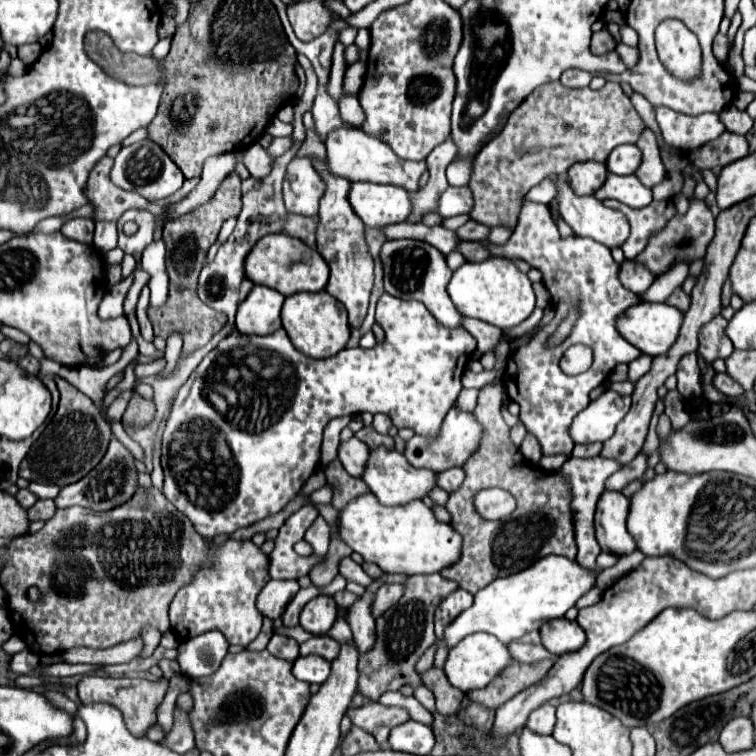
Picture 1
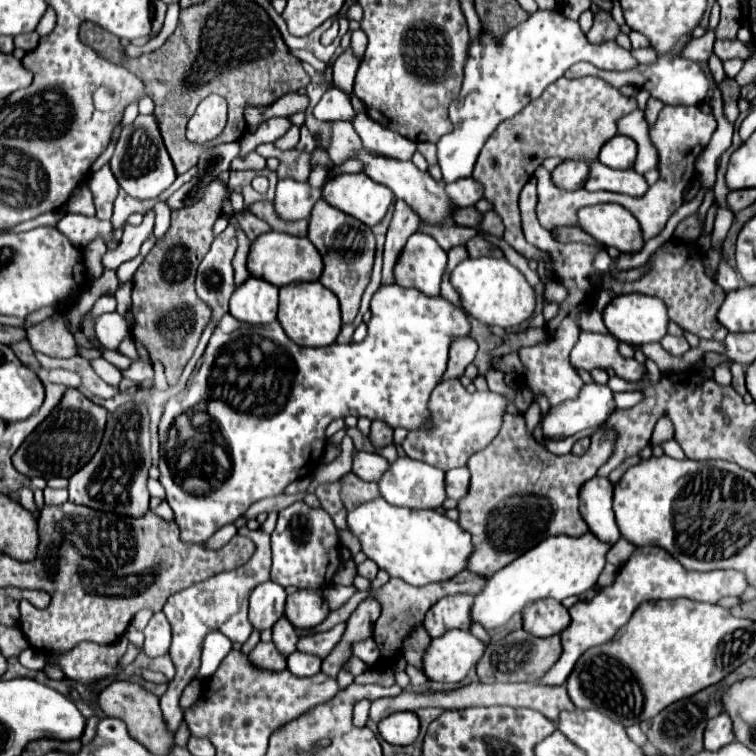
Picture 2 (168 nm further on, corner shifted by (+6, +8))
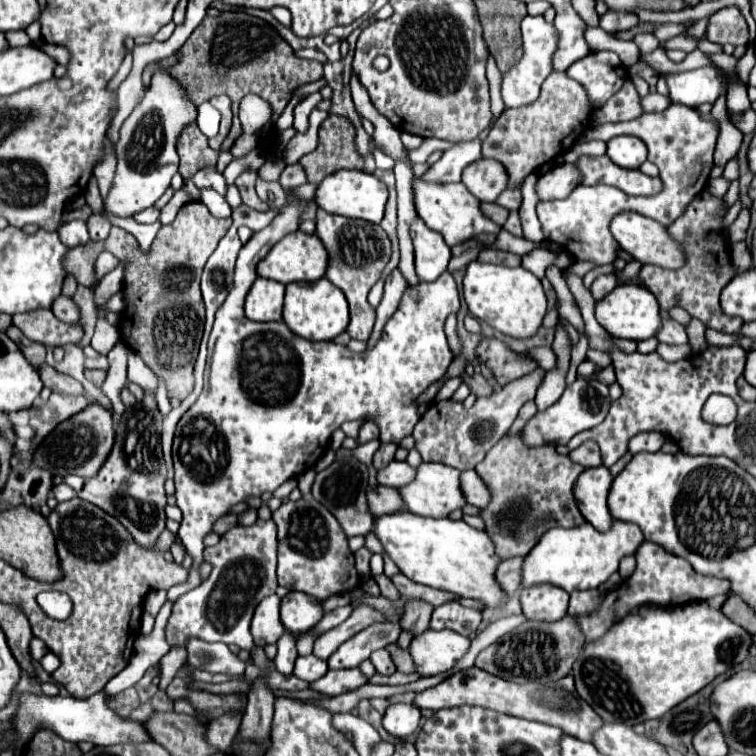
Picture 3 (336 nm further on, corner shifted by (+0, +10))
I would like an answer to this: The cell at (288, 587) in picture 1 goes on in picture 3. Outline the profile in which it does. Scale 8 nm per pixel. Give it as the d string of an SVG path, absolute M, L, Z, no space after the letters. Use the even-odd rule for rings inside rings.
M271 594L269 598L265 598L251 620L251 634L255 640L255 646L267 646L267 644L275 644L279 634L283 634L283 624L279 620L279 596Z

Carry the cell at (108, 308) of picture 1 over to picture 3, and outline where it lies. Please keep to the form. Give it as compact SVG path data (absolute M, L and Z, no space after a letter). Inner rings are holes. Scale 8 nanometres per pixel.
M63 294L57 298L57 302L51 304L51 310L53 310L53 314L55 314L59 320L63 320L65 324L75 324L75 322L79 320L77 306L73 304L71 298L67 298L67 296L63 296Z

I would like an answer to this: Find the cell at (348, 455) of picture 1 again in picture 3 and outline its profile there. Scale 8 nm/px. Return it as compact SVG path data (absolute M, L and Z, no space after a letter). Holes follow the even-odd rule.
M393 460L387 468L377 472L377 480L381 486L391 486L391 488L399 488L407 482L411 482L415 478L415 468L411 468L407 462L399 462Z

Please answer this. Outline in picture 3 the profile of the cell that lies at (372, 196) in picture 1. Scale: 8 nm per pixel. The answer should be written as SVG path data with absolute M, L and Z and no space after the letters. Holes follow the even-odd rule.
M339 170L335 174L329 174L315 192L315 204L331 214L347 216L347 218L361 218L373 224L379 224L383 218L387 202L387 186L377 180L373 174L361 172L361 170Z

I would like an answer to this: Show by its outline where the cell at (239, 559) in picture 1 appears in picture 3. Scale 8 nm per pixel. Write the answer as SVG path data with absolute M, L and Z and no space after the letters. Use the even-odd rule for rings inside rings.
M257 520L251 526L233 526L227 530L219 544L205 548L204 561L211 564L211 574L201 586L183 594L175 604L167 624L167 642L171 646L185 646L189 636L205 642L237 644L251 650L253 636L249 630L257 604L277 590L277 526L273 520Z

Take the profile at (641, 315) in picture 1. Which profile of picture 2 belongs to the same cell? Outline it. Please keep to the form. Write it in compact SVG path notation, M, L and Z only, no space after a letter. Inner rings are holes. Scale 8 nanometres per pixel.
M619 294L603 310L603 322L617 340L627 342L631 346L643 346L649 342L659 342L667 334L669 318L663 300L645 294Z

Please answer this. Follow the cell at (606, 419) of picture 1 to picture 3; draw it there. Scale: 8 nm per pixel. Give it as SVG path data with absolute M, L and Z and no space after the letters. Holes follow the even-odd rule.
M577 378L573 384L569 384L563 392L563 396L549 406L543 412L537 412L521 430L521 438L523 442L527 442L527 446L543 446L543 444L567 444L575 434L589 430L597 424L601 424L609 412L611 406L611 398L609 398L609 388L605 384L601 384L599 380L585 380L585 378Z

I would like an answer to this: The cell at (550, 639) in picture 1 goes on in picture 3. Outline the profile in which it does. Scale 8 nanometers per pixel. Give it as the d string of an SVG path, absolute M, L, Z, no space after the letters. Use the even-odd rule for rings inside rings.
M529 586L521 588L519 600L523 614L529 620L561 620L567 614L569 594L559 586Z

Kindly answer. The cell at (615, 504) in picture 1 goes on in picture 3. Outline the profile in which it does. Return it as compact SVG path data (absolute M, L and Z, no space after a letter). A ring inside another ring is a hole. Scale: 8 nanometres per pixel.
M599 466L583 470L583 474L579 474L573 486L573 496L579 506L579 512L589 524L603 532L609 530L613 522L613 516L609 514L607 508L607 494L611 482L613 482L611 472L605 466Z

